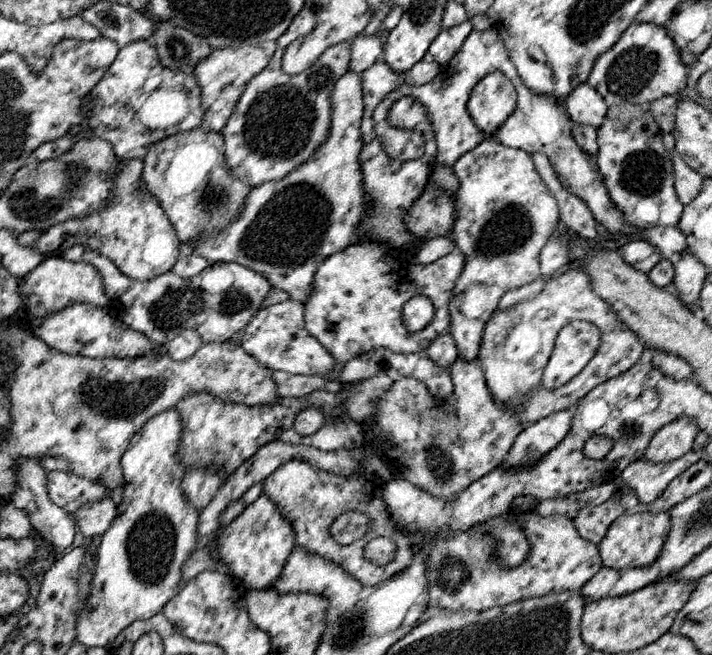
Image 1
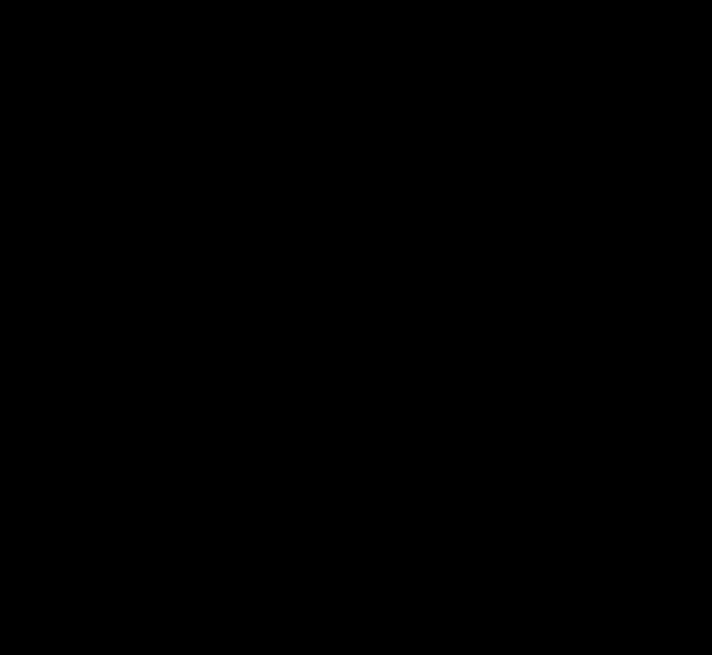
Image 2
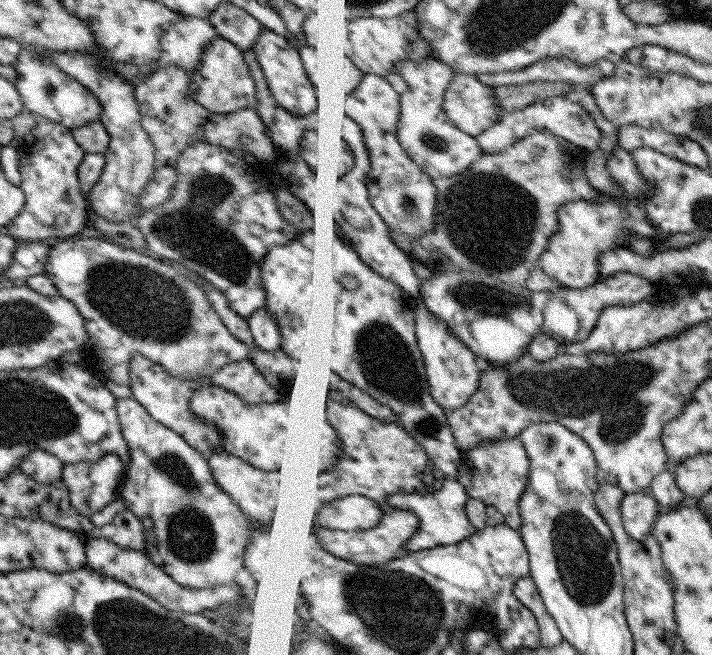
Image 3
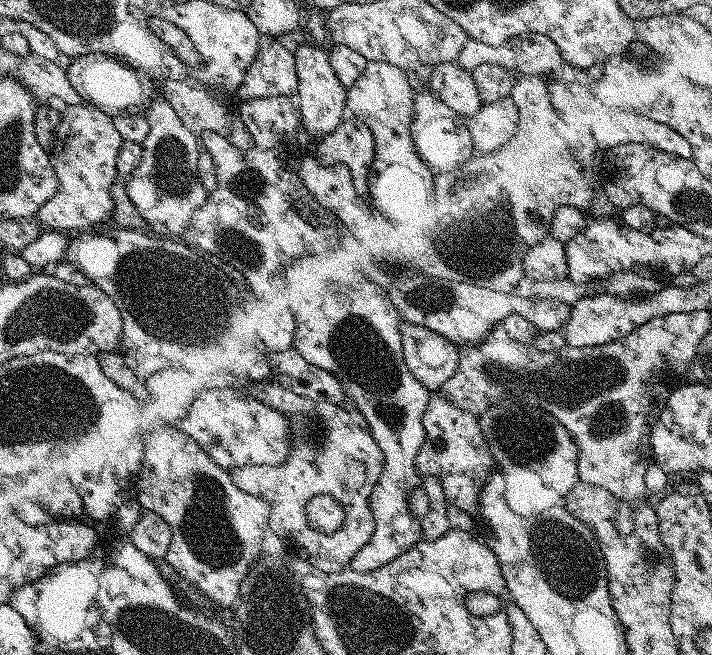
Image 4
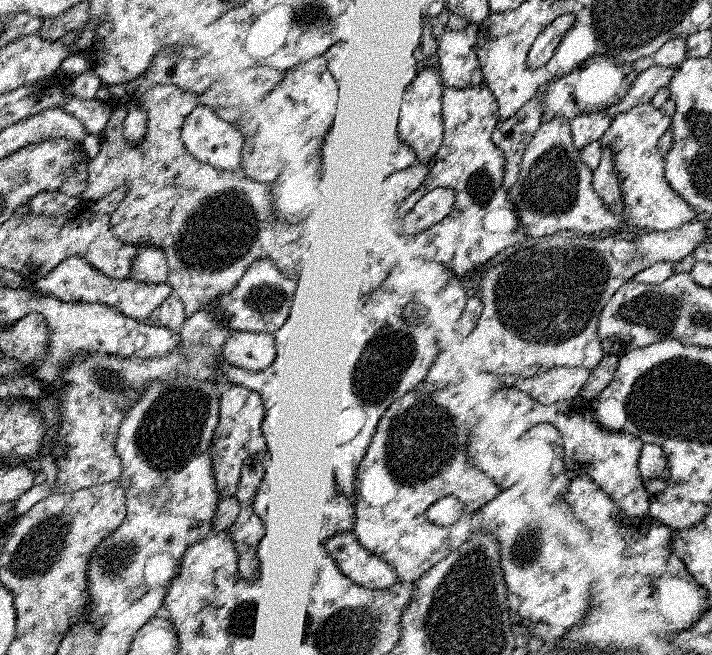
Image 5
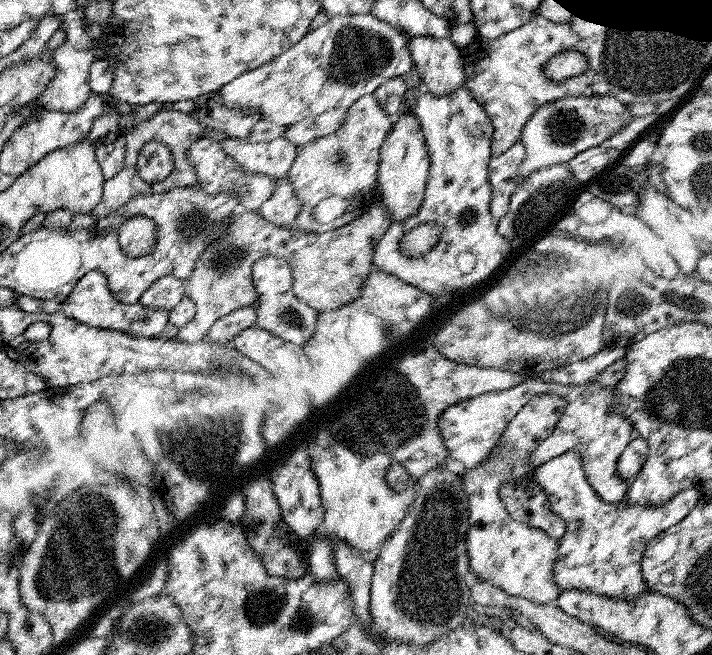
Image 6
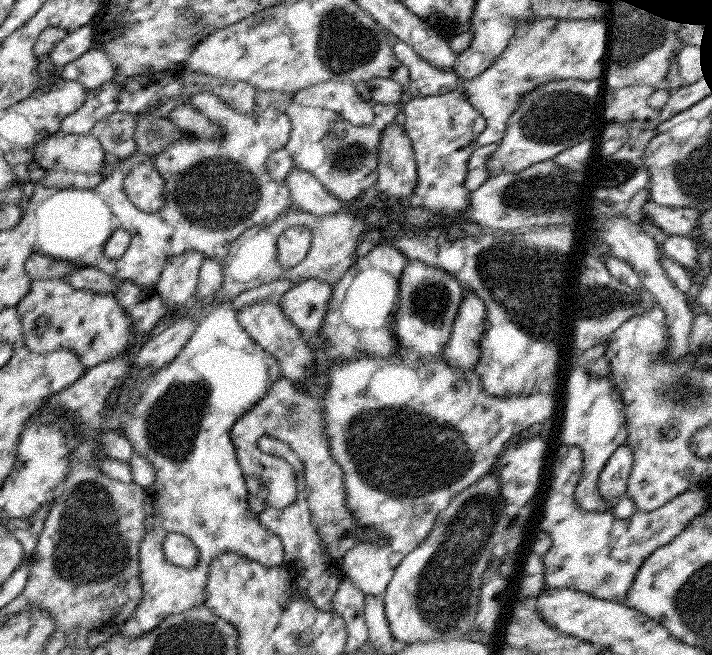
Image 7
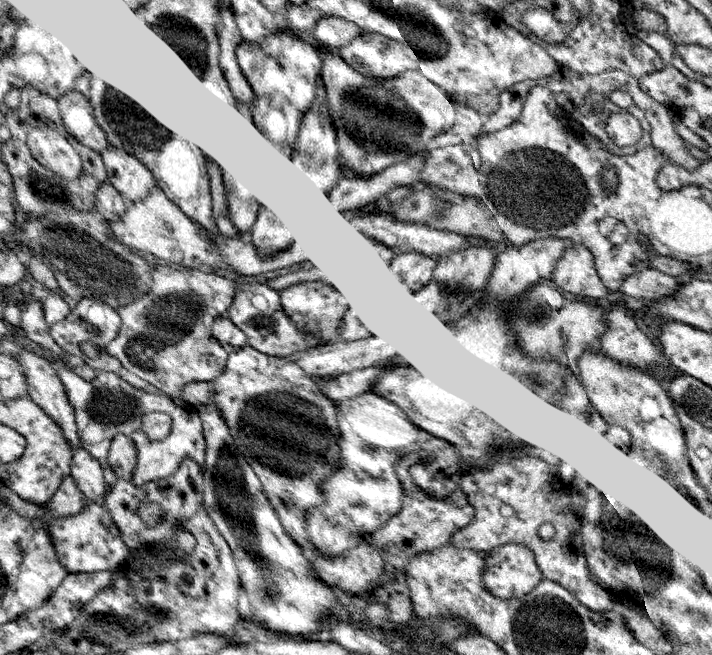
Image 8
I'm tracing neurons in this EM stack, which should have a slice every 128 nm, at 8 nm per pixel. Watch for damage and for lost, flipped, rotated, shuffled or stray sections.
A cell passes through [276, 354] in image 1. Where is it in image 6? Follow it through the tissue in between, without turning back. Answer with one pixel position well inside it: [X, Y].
[287, 361]

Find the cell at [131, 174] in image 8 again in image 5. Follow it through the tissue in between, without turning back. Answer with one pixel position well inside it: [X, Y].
[588, 128]

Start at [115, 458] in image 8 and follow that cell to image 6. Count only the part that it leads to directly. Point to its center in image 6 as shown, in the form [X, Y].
[603, 548]

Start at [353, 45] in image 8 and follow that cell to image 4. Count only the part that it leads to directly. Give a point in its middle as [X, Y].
[456, 88]

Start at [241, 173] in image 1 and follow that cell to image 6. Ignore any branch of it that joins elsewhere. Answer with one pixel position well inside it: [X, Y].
[281, 209]

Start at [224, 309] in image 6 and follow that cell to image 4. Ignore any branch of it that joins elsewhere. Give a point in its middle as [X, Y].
[472, 224]

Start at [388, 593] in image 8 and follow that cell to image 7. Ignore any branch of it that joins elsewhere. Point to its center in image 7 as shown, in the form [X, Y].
[313, 569]

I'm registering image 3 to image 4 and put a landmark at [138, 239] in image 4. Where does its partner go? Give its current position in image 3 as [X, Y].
[108, 249]

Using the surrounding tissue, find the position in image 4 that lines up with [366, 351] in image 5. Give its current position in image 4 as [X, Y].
[375, 342]

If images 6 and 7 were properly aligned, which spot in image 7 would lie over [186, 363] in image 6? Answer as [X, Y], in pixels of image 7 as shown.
[188, 348]

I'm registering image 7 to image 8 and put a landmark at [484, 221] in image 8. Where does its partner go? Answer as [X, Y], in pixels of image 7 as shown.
[254, 261]

